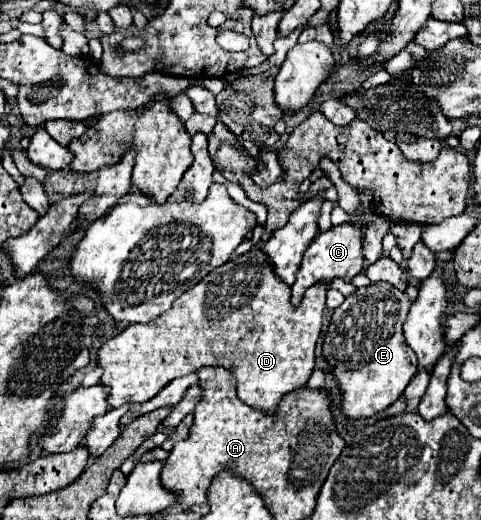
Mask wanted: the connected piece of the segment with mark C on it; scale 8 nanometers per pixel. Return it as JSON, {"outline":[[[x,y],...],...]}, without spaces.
{"outline":[[[351,221],[351,223],[341,223],[333,225],[329,231],[319,233],[311,245],[307,247],[303,255],[303,263],[297,271],[297,279],[291,289],[291,303],[297,305],[303,299],[303,293],[307,287],[315,285],[317,281],[329,283],[333,277],[341,277],[345,281],[351,281],[359,271],[363,271],[363,247],[361,247],[361,237],[363,237],[363,225],[361,221]]]}

